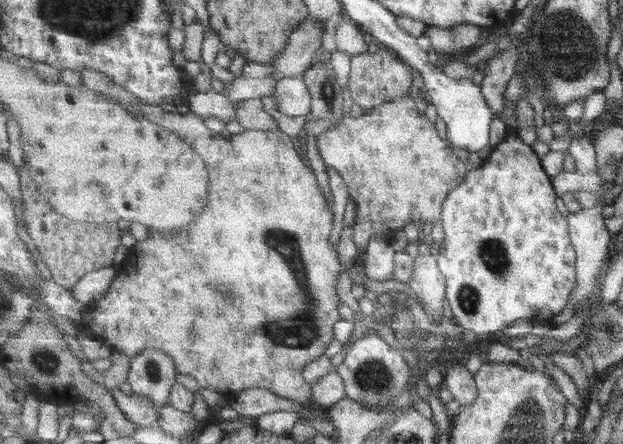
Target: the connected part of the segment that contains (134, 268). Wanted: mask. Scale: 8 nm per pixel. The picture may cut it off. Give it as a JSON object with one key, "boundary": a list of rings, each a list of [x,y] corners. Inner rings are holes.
{"boundary":[[[140,98],[136,99],[134,104],[139,106],[147,118],[174,131],[179,137],[188,141],[201,157],[204,157],[211,178],[211,197],[209,197],[209,209],[203,213],[203,217],[195,225],[177,229],[171,235],[152,231],[149,239],[137,241],[133,257],[131,257],[131,267],[129,267],[131,271],[120,270],[118,278],[111,286],[108,294],[92,305],[89,304],[88,310],[93,311],[93,315],[95,315],[97,339],[105,341],[115,351],[124,353],[131,359],[149,348],[165,350],[171,357],[174,357],[179,373],[192,375],[203,388],[210,388],[221,393],[227,393],[227,391],[241,393],[247,388],[267,388],[281,397],[298,401],[298,403],[313,401],[314,386],[306,380],[304,373],[306,365],[325,356],[330,345],[336,340],[335,325],[344,319],[339,313],[339,307],[343,303],[341,303],[341,297],[337,293],[337,283],[339,283],[339,275],[345,271],[345,267],[339,259],[337,248],[335,250],[331,244],[331,233],[335,229],[335,215],[331,212],[329,201],[325,199],[319,186],[317,175],[299,155],[300,141],[292,139],[291,135],[281,131],[280,128],[269,131],[245,129],[242,133],[231,135],[229,139],[209,129],[205,125],[204,117],[187,108],[169,112],[165,111],[163,106],[145,103]]]}

